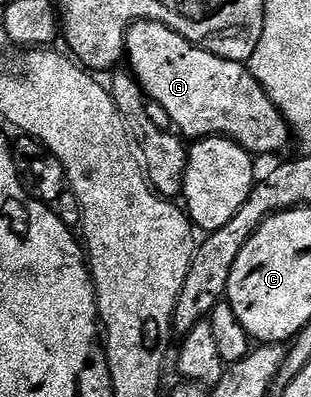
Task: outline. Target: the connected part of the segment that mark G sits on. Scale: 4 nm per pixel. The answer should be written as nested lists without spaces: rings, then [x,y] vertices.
[[[132,22],[125,39],[125,54],[131,57],[130,73],[139,81],[144,94],[171,117],[172,124],[176,126],[174,129],[184,139],[222,136],[242,146],[252,156],[275,154],[286,148],[287,141],[292,141],[291,128],[283,119],[283,114],[273,104],[273,100],[269,100],[259,81],[244,63],[225,60],[213,52],[202,50],[160,22]]]

